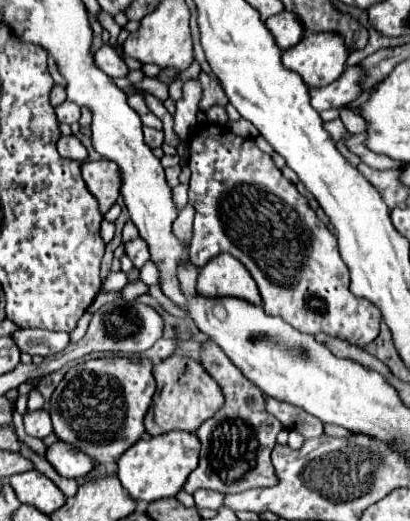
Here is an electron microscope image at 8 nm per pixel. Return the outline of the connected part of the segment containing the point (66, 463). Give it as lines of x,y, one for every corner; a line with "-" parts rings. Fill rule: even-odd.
57,441
51,447
47,447
45,459
53,465
53,469
59,475
71,479
79,479
93,469
93,461
87,455
83,455
81,451
77,451
77,447
67,445
63,441

